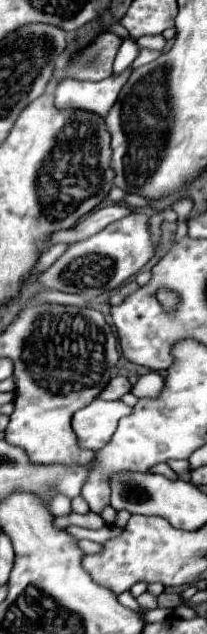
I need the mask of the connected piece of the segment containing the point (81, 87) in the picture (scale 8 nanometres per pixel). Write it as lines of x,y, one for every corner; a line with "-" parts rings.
126,70
120,76
110,76
102,82
80,82
80,80
64,80
56,88
56,106
60,110
86,110
98,116
106,116
114,106
114,100
122,86
126,84
132,70

